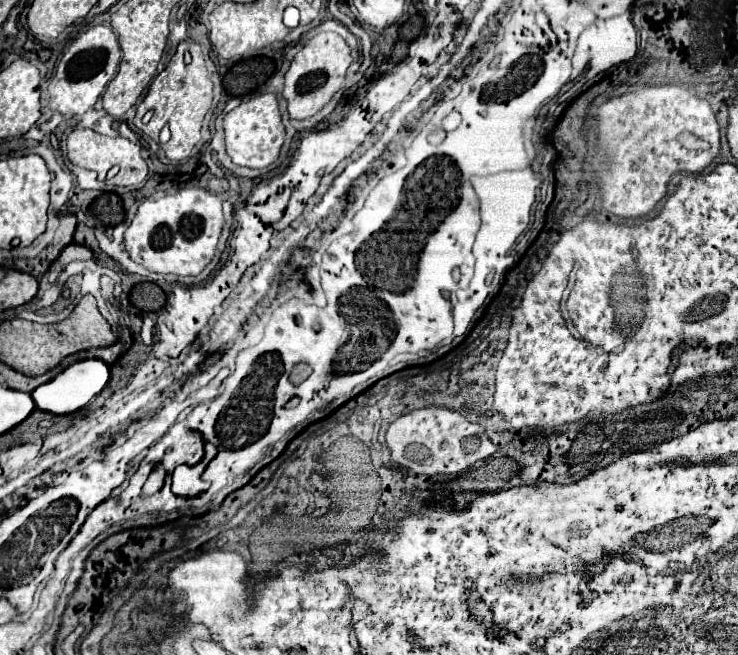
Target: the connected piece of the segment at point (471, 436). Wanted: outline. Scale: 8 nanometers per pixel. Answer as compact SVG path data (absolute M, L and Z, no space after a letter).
M435 406L413 410L391 422L387 430L387 446L393 462L403 468L425 468L425 476L467 472L475 462L493 456L497 450L483 426L471 424L455 410Z

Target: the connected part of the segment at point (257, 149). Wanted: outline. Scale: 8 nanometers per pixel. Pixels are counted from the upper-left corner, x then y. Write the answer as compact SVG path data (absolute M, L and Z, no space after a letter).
M261 94L247 102L241 102L237 108L225 114L223 130L225 130L227 156L233 160L233 164L247 168L265 168L271 162L275 162L285 140L285 128L281 124L275 94Z

